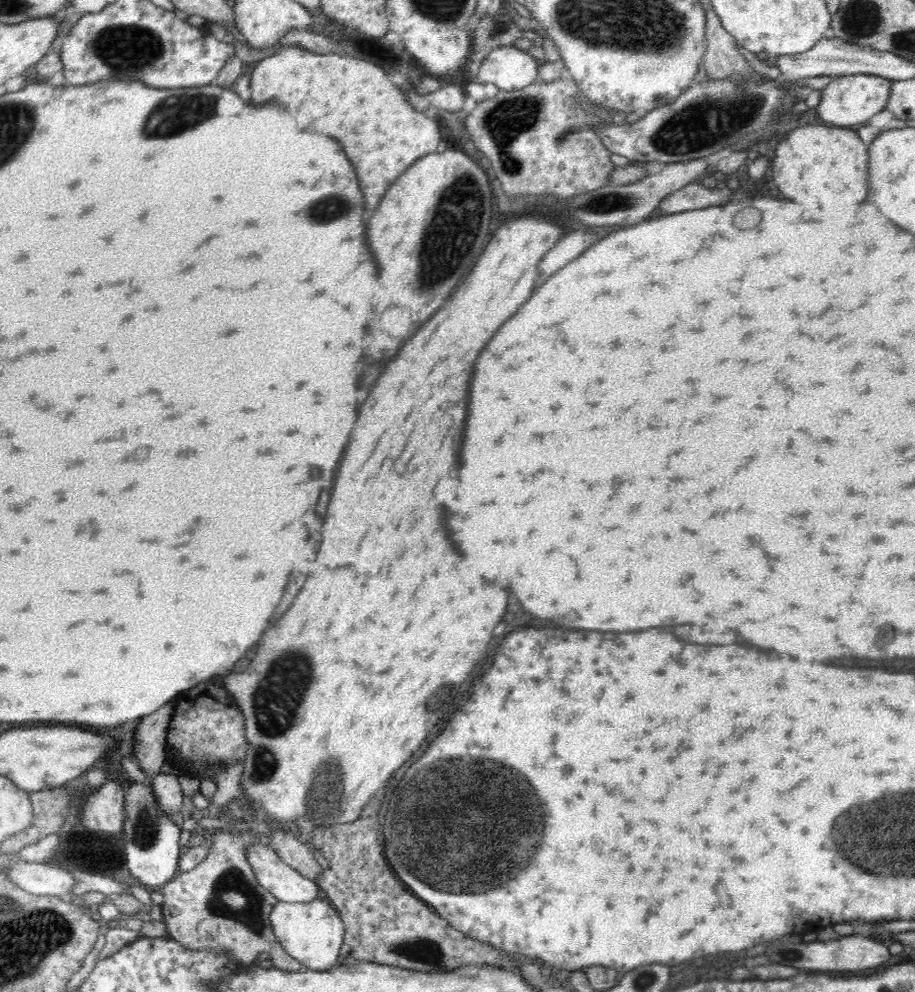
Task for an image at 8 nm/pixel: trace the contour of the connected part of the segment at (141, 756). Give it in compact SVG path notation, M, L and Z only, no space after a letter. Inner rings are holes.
M166 704L160 710L144 716L134 732L134 760L143 772L162 772L166 761L166 733L172 720L172 706Z

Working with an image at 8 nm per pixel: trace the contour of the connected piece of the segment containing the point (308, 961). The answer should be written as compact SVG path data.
M326 899L312 902L282 902L274 905L271 925L282 948L308 969L325 971L336 967L344 942L345 928L338 911Z

